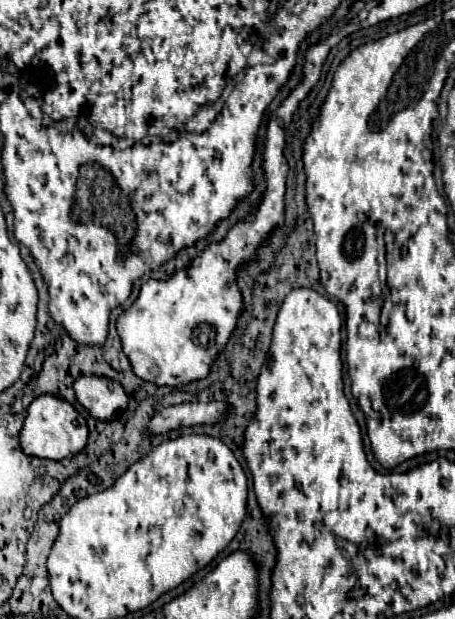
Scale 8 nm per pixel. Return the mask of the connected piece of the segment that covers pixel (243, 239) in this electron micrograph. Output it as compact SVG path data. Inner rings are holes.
M276 116L268 122L268 128L266 128L266 144L264 144L264 152L262 152L266 190L264 190L262 198L258 200L256 208L244 220L236 222L220 242L210 244L202 254L198 254L188 268L176 270L168 280L144 282L134 304L118 316L116 330L122 340L122 350L130 360L132 372L138 378L158 384L158 386L180 386L190 380L200 380L200 378L208 376L212 360L218 356L218 352L222 352L228 336L232 334L232 330L238 322L238 314L242 312L242 300L240 300L240 292L234 282L234 272L244 260L248 260L252 256L254 248L268 236L268 232L276 224L284 222L284 190L286 190L288 166L282 156L282 148L284 148L284 128L282 128L280 118ZM204 324L210 326L214 330L214 334L196 334L196 330Z

